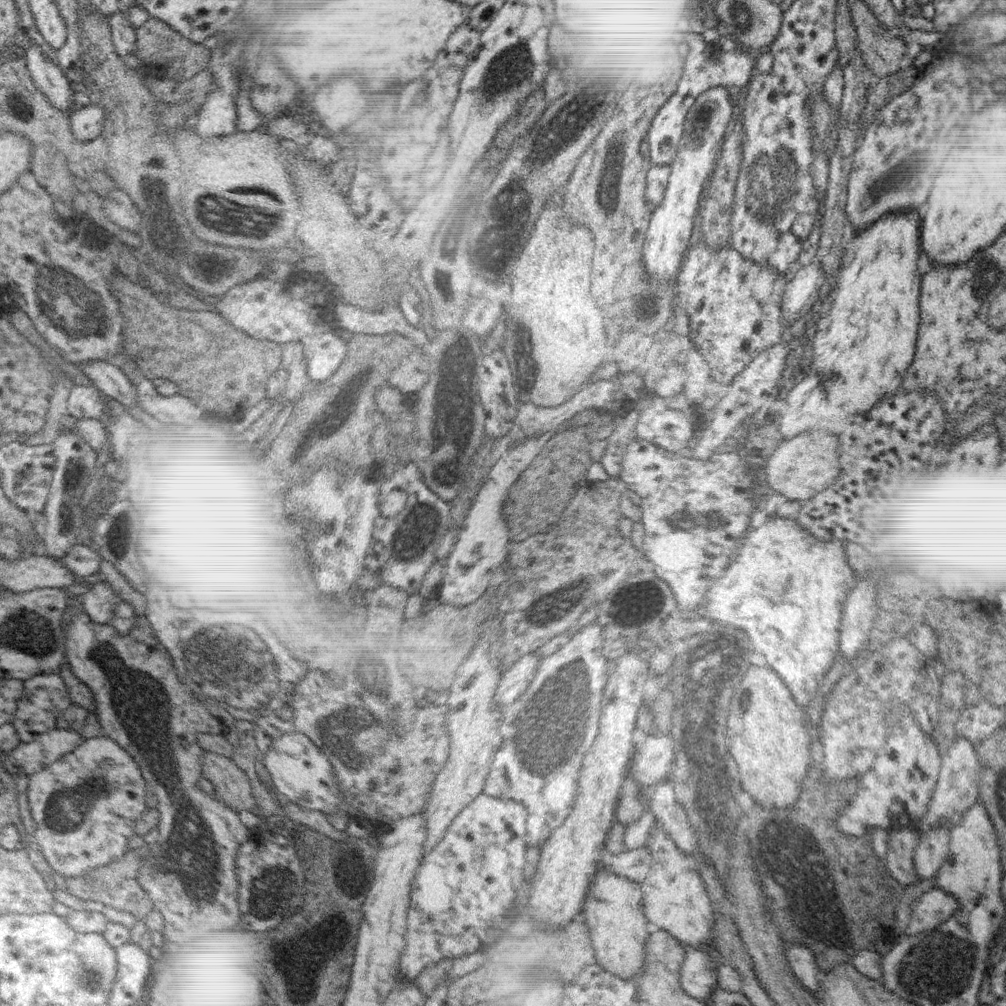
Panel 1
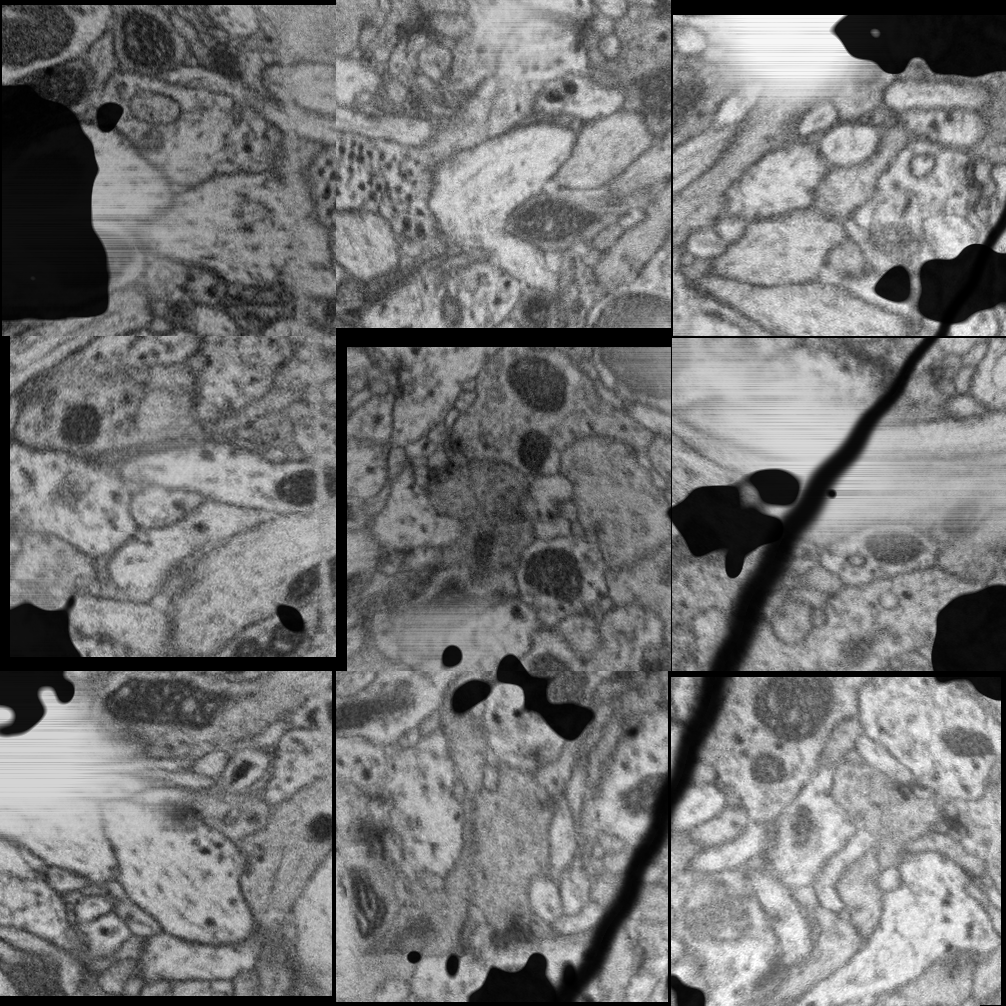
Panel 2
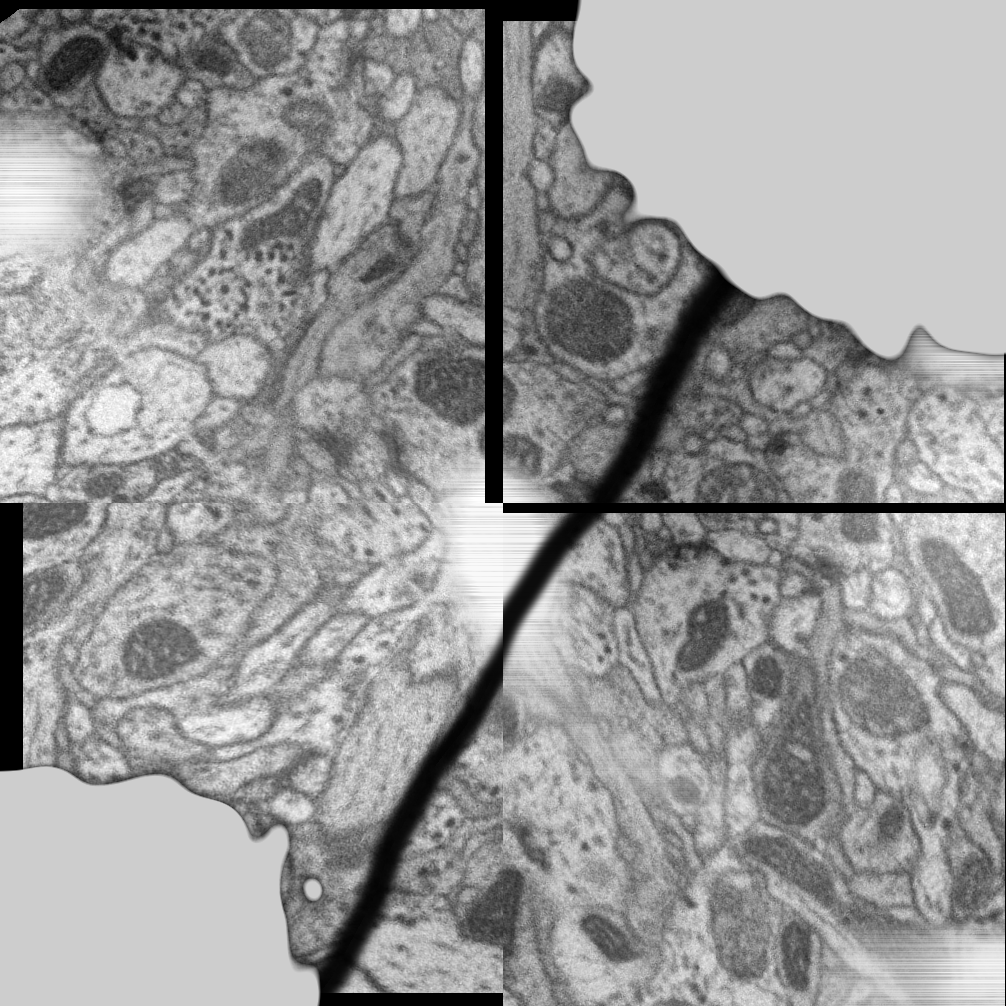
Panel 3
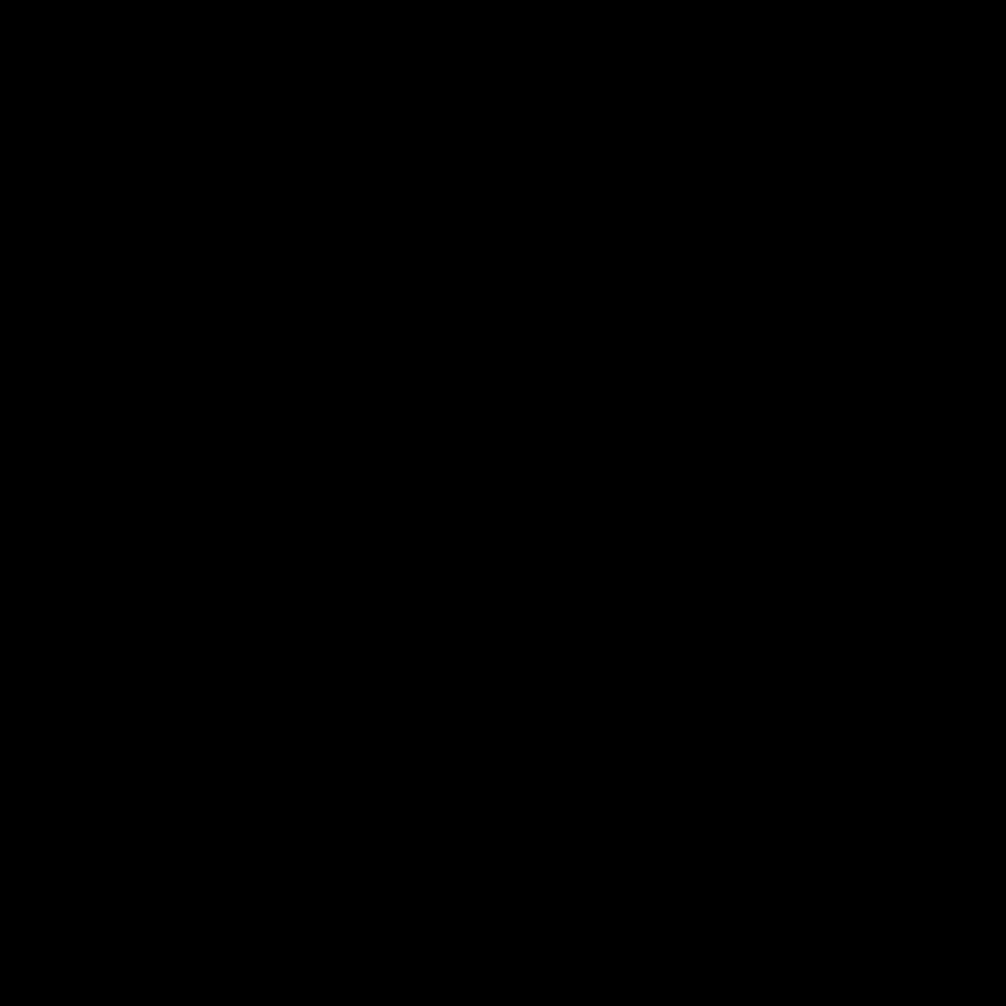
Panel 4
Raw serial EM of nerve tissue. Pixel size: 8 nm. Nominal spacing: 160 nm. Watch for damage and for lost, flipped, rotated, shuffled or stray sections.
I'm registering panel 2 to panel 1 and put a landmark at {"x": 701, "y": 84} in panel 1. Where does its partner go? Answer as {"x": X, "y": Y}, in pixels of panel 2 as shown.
{"x": 37, "y": 514}

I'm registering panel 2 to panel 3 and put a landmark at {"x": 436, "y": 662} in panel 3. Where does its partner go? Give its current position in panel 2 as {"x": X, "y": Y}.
{"x": 292, "y": 568}

